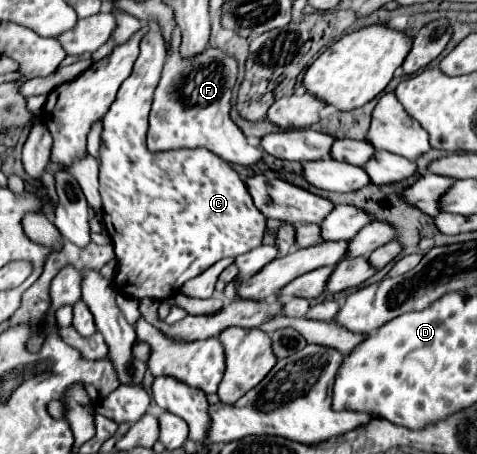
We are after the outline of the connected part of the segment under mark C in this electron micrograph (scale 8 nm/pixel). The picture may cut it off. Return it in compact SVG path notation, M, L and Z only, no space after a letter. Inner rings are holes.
M155 24L141 42L141 54L135 62L131 76L121 84L117 100L111 104L103 118L101 134L101 158L99 158L99 192L103 198L103 222L113 240L119 268L115 272L115 288L135 300L153 298L165 300L191 278L199 276L211 264L221 258L235 258L245 254L263 242L265 216L257 212L239 174L217 160L203 148L197 150L171 150L149 152L147 150L147 116L151 110L153 92L159 84L165 64L165 42Z

